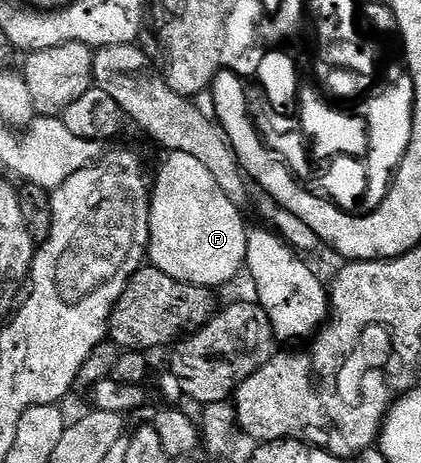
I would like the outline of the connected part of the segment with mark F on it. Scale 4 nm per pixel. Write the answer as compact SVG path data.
M167 152L159 173L153 176L151 188L151 242L149 245L150 267L169 274L169 278L177 278L186 284L196 284L202 288L219 290L238 272L244 271L247 262L248 225L243 225L240 205L229 202L225 198L225 190L217 186L213 174L197 158L180 152Z

